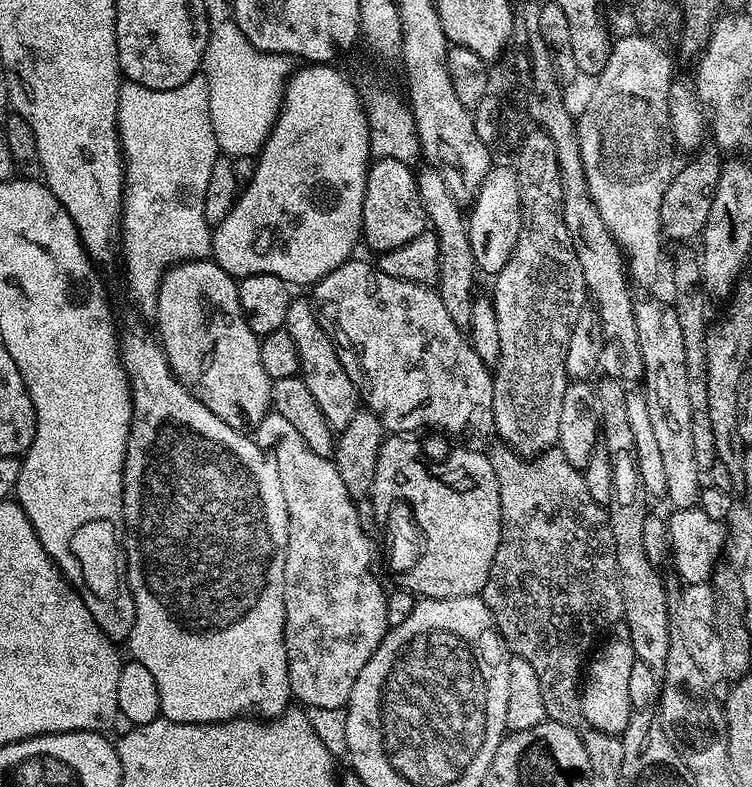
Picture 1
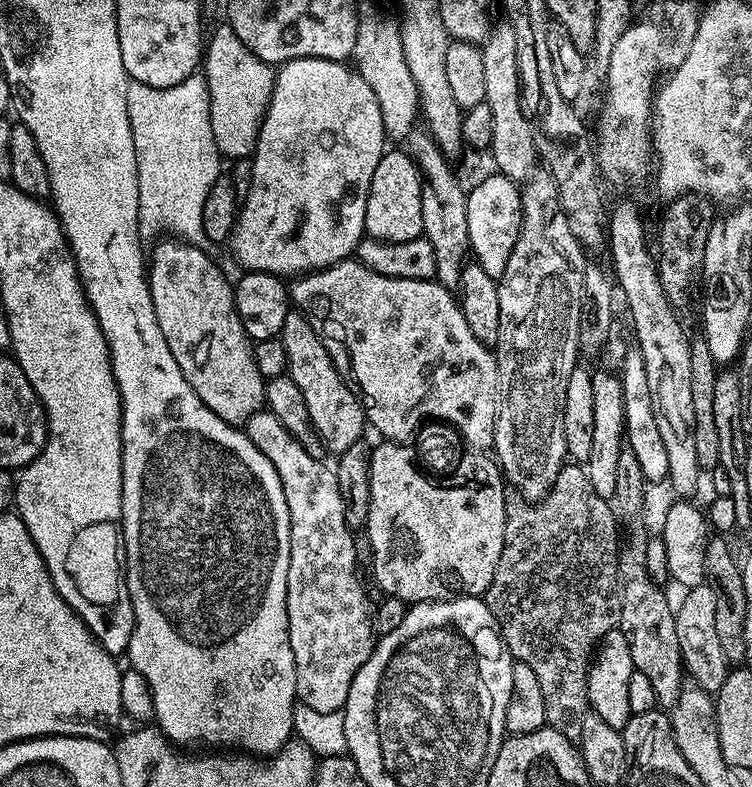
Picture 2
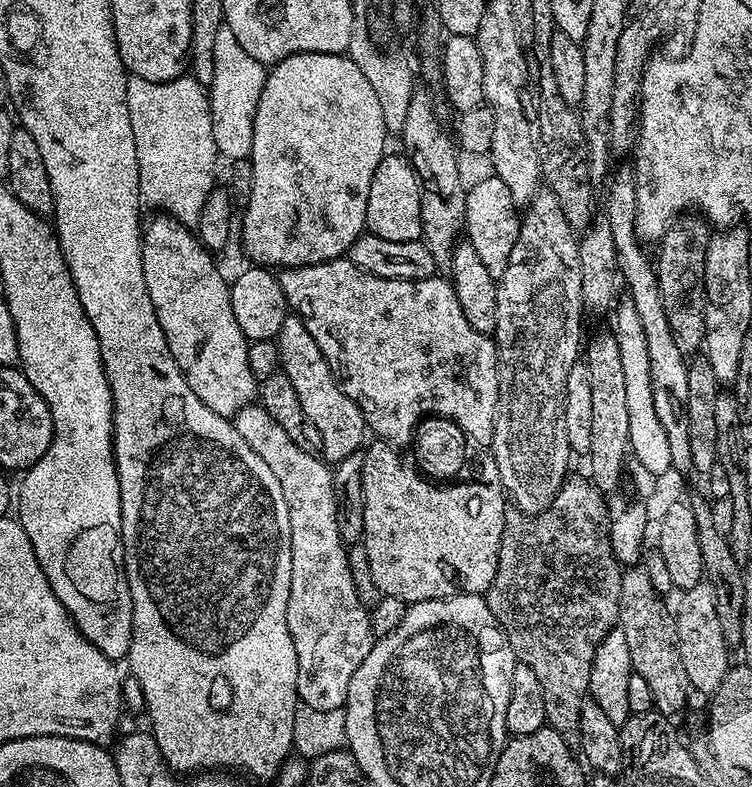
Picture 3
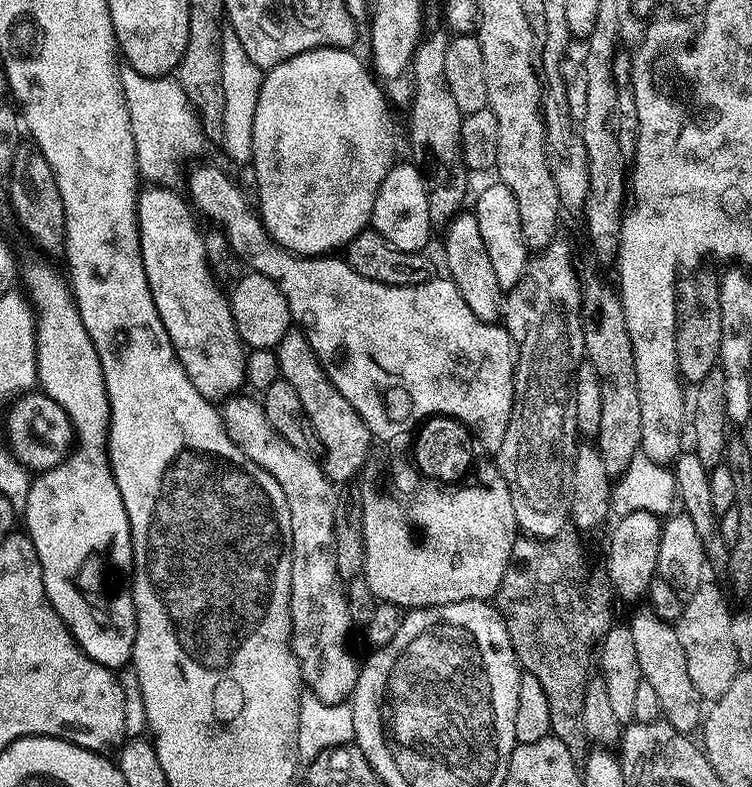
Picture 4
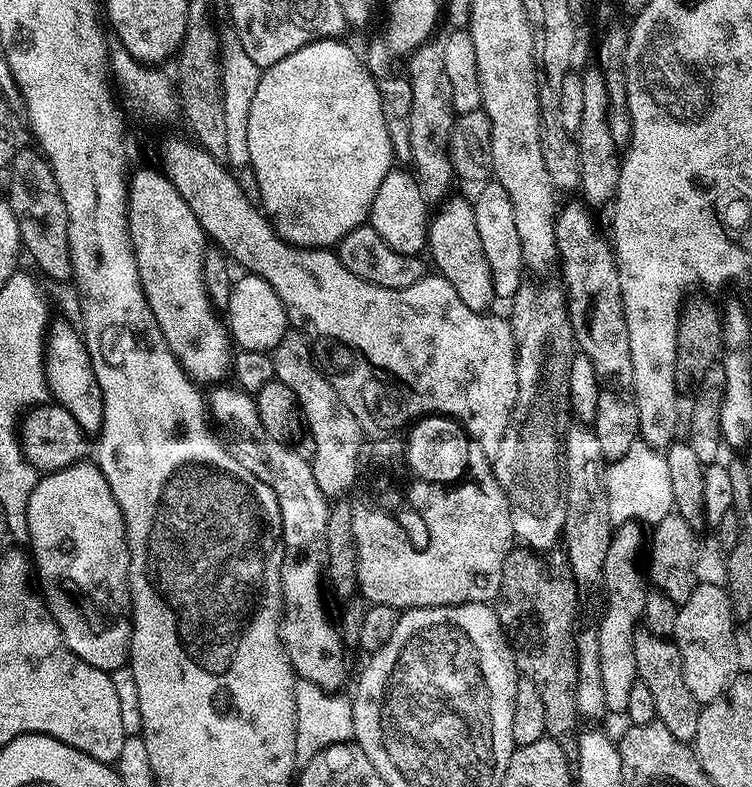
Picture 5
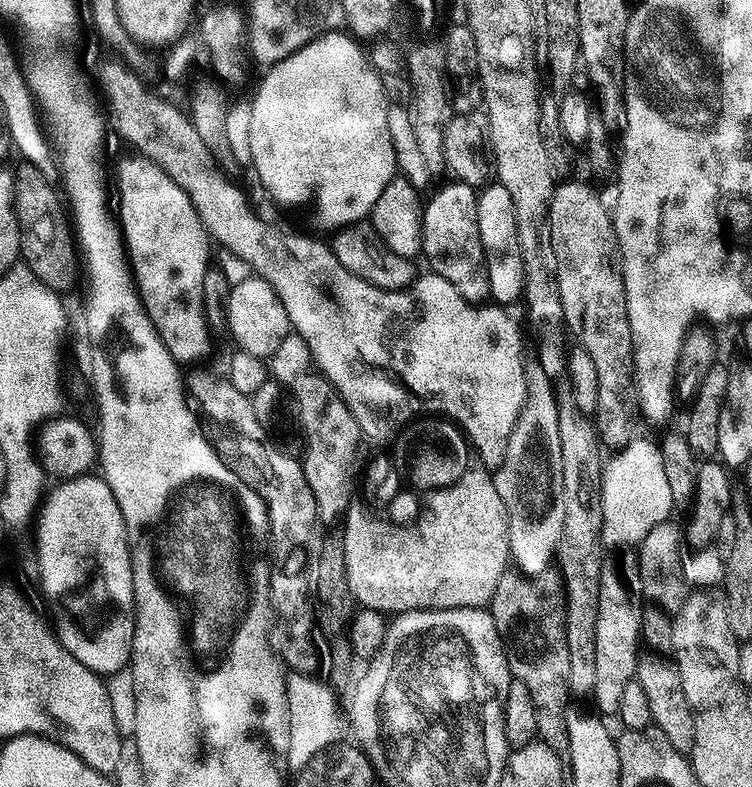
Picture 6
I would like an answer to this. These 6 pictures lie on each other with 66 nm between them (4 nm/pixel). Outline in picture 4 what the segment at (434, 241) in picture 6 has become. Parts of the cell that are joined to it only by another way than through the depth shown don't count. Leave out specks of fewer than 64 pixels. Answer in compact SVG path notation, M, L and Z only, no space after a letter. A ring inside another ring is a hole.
M468 210L461 211L452 217L446 231L448 233L444 236L444 264L448 267L447 279L452 280L454 286L458 286L458 294L462 294L462 299L474 314L474 318L487 324L497 323L502 316L502 289L498 277L494 274L494 266L490 263L490 256L486 254L486 246L482 242L482 236L478 234L475 215Z

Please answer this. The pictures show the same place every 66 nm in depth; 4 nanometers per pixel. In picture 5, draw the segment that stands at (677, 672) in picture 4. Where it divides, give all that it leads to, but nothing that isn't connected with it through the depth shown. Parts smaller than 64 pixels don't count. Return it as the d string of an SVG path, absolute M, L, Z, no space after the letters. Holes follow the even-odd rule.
M637 631L634 638L634 662L639 680L650 686L650 694L654 694L654 702L659 723L670 730L674 738L684 743L691 743L697 734L700 708L697 700L686 688L686 678L682 674L682 654L675 640L661 638L655 631Z

